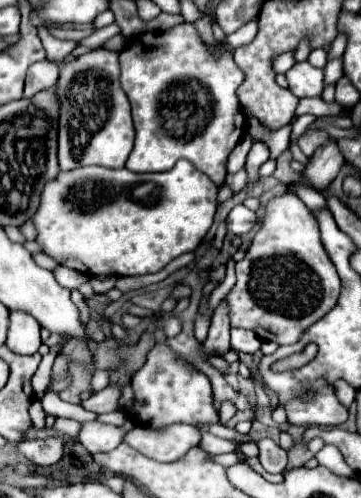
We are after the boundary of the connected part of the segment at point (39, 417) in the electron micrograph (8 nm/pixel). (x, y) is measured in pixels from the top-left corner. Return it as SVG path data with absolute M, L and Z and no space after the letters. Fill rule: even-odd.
M34 400L30 406L29 414L36 429L42 429L45 427L46 413L42 408L40 400Z

